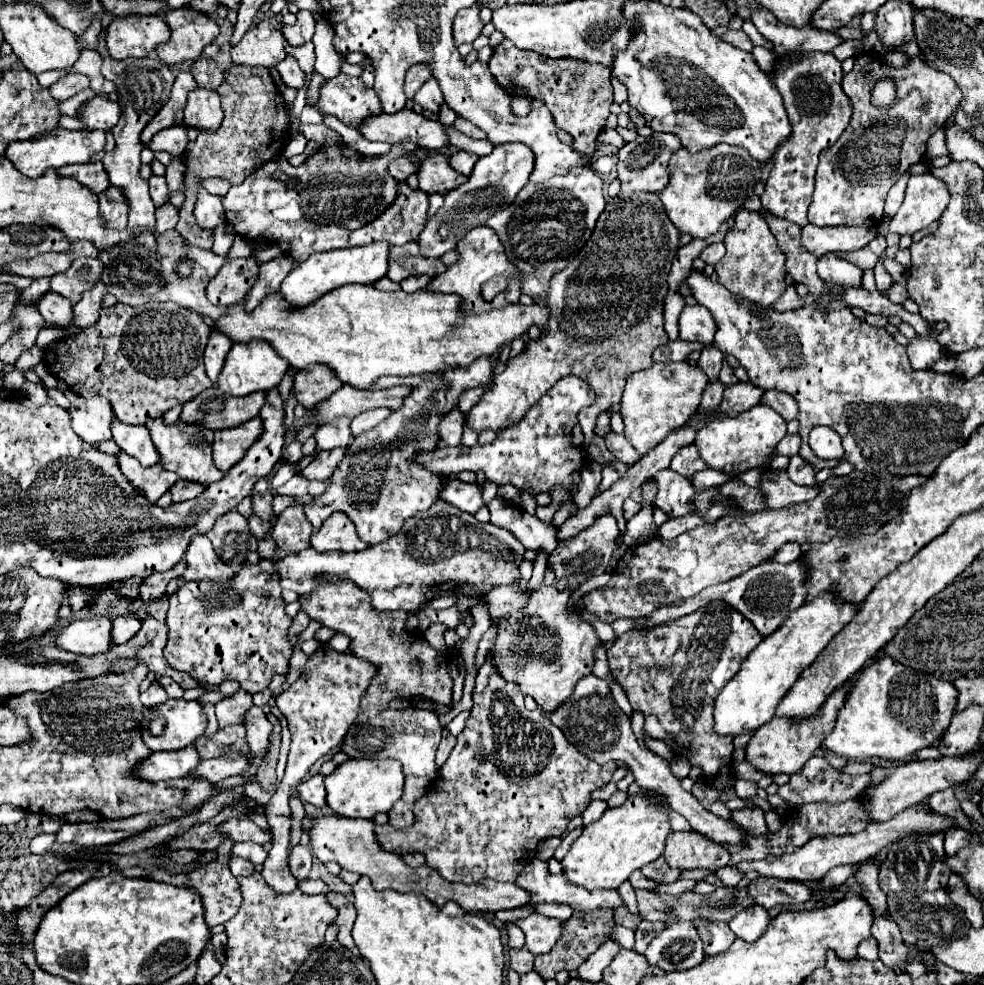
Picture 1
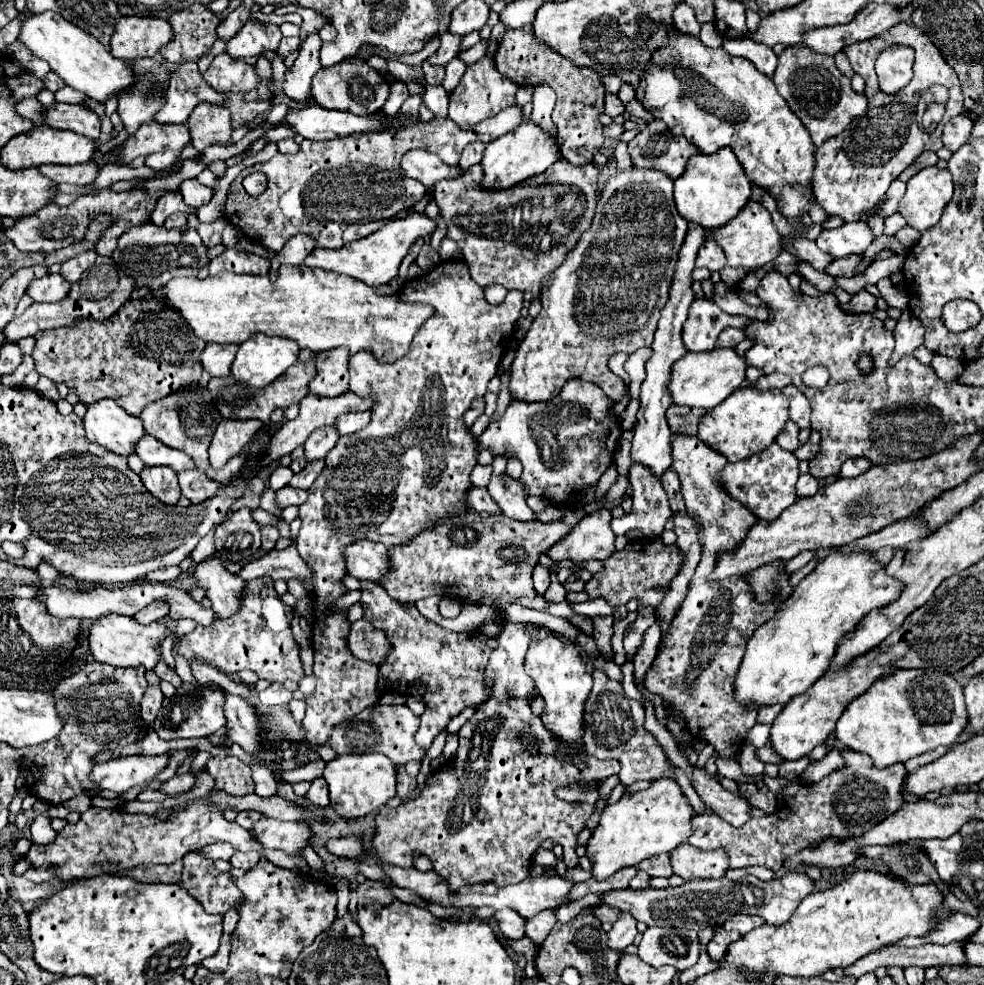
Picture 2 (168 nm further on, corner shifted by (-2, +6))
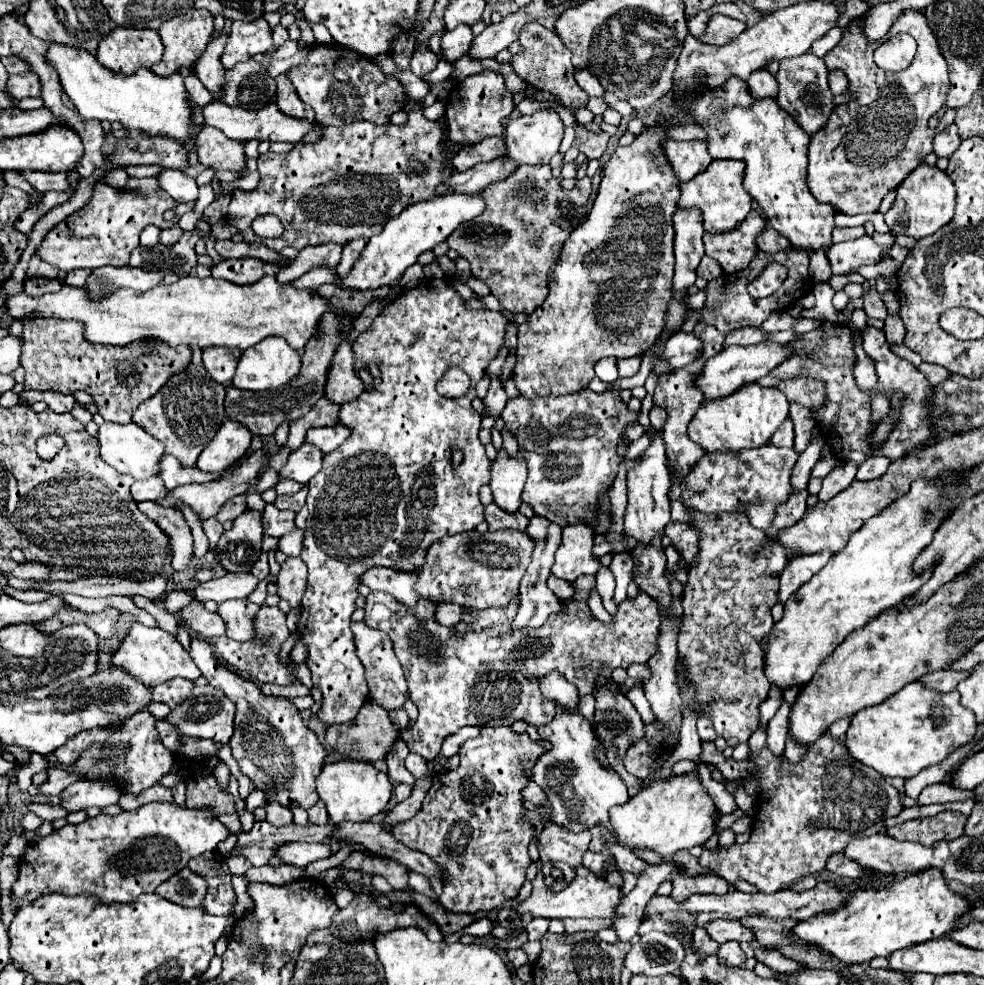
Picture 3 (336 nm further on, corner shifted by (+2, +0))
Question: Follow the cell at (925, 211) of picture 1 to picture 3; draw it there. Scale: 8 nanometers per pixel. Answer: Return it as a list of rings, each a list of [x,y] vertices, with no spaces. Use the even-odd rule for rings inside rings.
[[[923,162],[919,164],[919,168],[915,168],[915,172],[911,172],[911,176],[907,176],[907,180],[903,180],[903,184],[897,190],[893,206],[883,216],[893,236],[907,234],[913,238],[925,238],[935,234],[945,224],[949,224],[953,212],[955,212],[955,186],[951,178],[937,166],[929,166],[927,162]]]

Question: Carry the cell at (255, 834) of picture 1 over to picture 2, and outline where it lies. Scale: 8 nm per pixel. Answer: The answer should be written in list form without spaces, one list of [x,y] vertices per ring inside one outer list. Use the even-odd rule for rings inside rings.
[[[263,816],[255,826],[253,826],[253,836],[257,842],[261,842],[265,848],[275,848],[283,850],[291,856],[299,856],[301,848],[309,844],[309,826],[301,822],[281,822],[275,818]]]

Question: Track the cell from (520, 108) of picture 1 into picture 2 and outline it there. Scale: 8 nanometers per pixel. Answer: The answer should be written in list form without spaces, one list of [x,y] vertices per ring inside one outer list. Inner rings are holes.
[[[509,106],[497,116],[479,122],[471,130],[461,130],[451,118],[435,118],[419,126],[397,126],[385,132],[349,134],[331,142],[303,140],[297,154],[277,154],[269,162],[245,168],[233,182],[225,202],[225,220],[241,228],[249,238],[255,238],[269,250],[279,252],[283,244],[297,236],[307,234],[319,248],[343,246],[343,230],[351,222],[369,222],[379,218],[393,218],[399,210],[413,208],[427,188],[421,182],[407,178],[399,166],[407,150],[423,148],[439,156],[451,166],[459,164],[463,148],[471,142],[491,142],[523,122],[521,106]],[[251,172],[263,172],[269,180],[267,190],[251,196],[243,190],[243,178]]]

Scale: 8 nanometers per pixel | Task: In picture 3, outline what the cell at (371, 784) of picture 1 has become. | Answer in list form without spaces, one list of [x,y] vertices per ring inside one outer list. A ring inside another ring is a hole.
[[[343,758],[339,762],[325,764],[319,780],[317,780],[317,794],[325,802],[329,818],[333,824],[341,824],[345,820],[351,822],[367,822],[375,814],[383,812],[389,798],[391,798],[391,782],[387,772],[377,770],[369,762],[359,762],[351,758]]]

